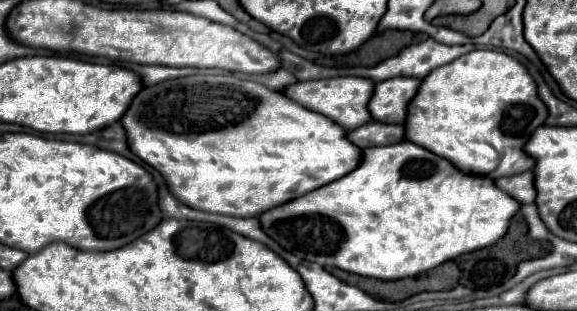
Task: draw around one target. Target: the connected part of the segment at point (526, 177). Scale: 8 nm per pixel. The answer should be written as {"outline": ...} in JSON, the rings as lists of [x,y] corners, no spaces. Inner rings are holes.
{"outline":[[[526,171],[514,177],[502,177],[496,181],[500,189],[504,189],[508,195],[518,199],[520,203],[534,203],[536,199],[536,187],[534,187],[534,173]]]}

